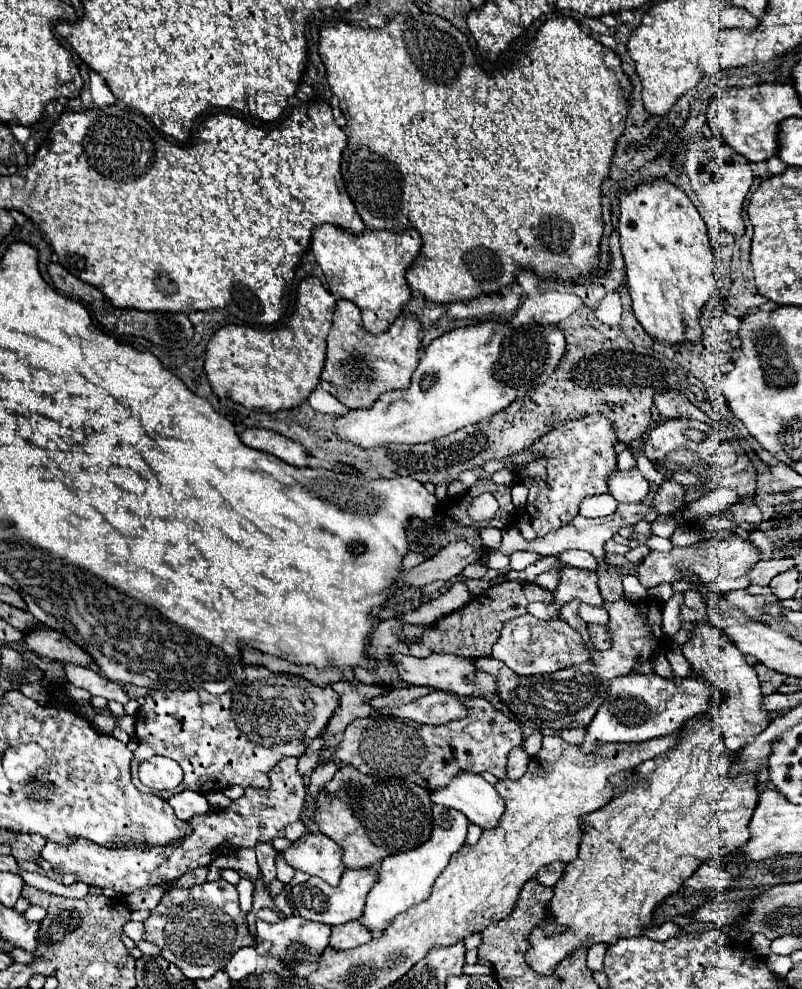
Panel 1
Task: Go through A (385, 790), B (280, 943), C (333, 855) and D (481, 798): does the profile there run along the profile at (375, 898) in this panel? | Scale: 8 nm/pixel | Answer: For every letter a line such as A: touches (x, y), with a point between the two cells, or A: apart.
A: touches (414, 847)
B: apart
C: apart
D: touches (454, 808)

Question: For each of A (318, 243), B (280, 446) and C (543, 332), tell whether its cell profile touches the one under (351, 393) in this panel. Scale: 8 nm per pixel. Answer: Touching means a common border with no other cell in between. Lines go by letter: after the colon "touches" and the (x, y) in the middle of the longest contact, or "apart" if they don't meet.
A: touches (362, 319)
B: apart
C: touches (395, 389)

